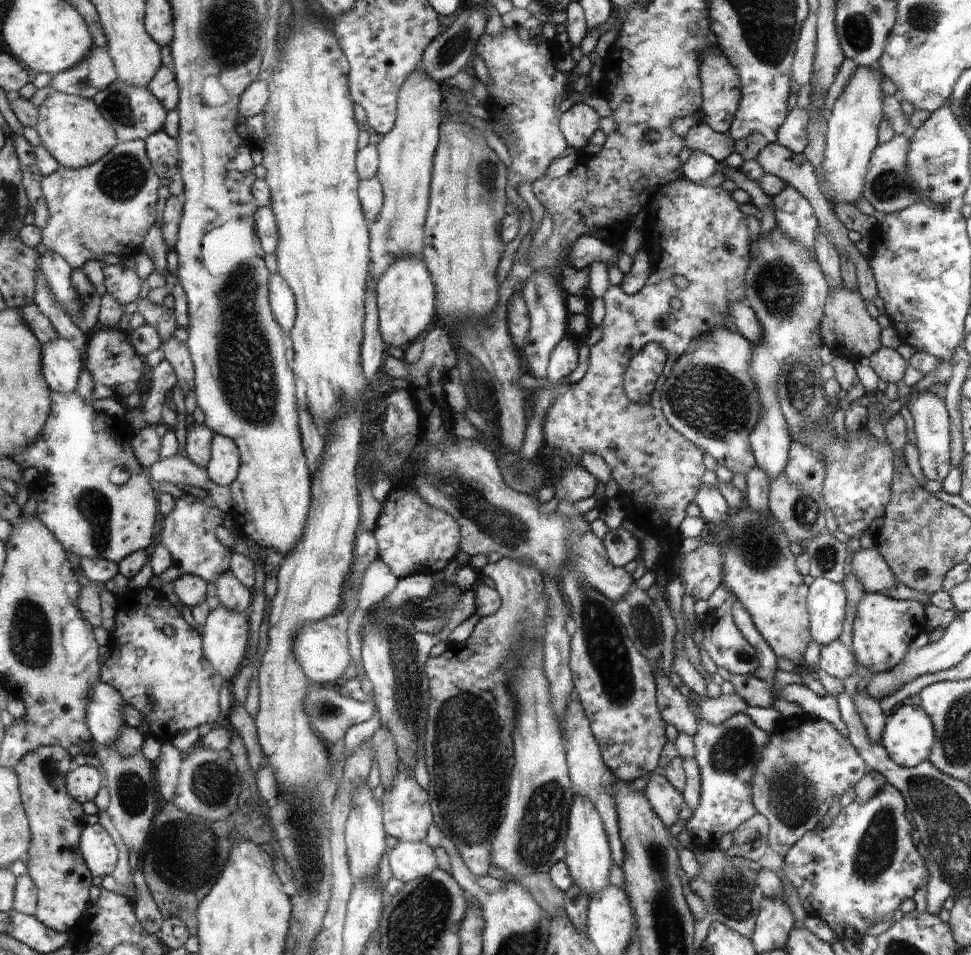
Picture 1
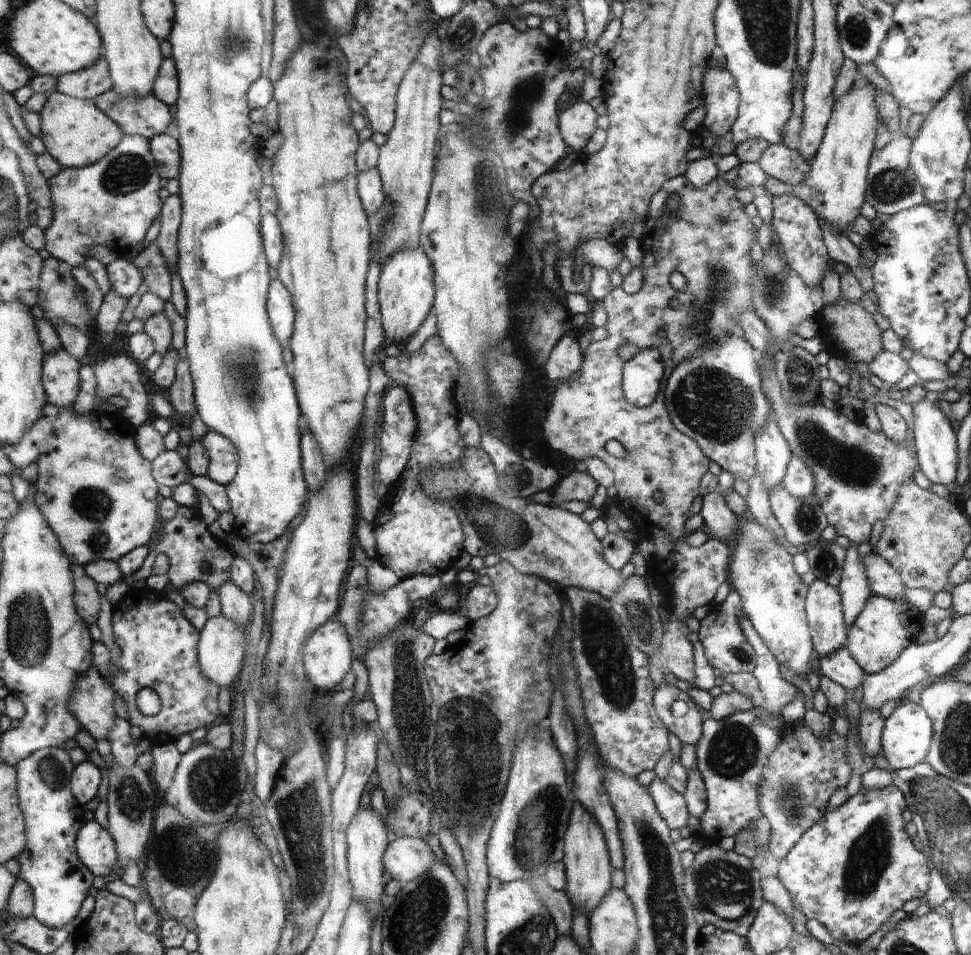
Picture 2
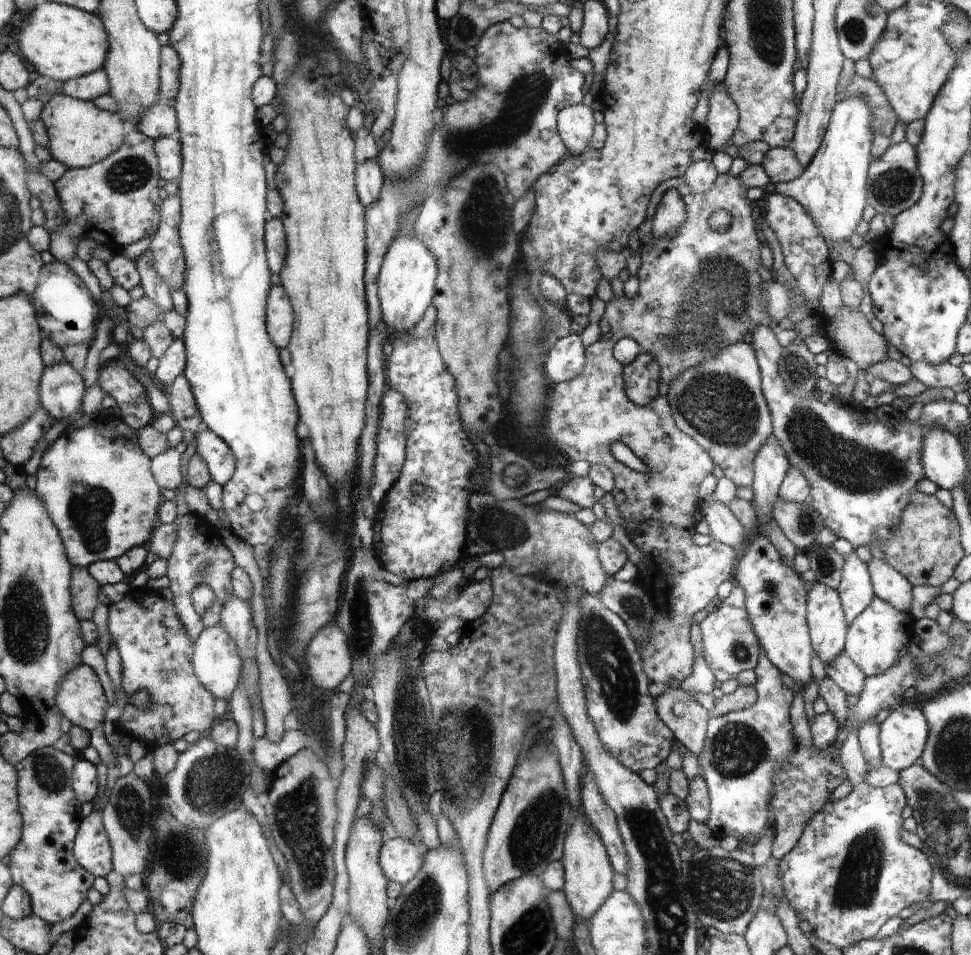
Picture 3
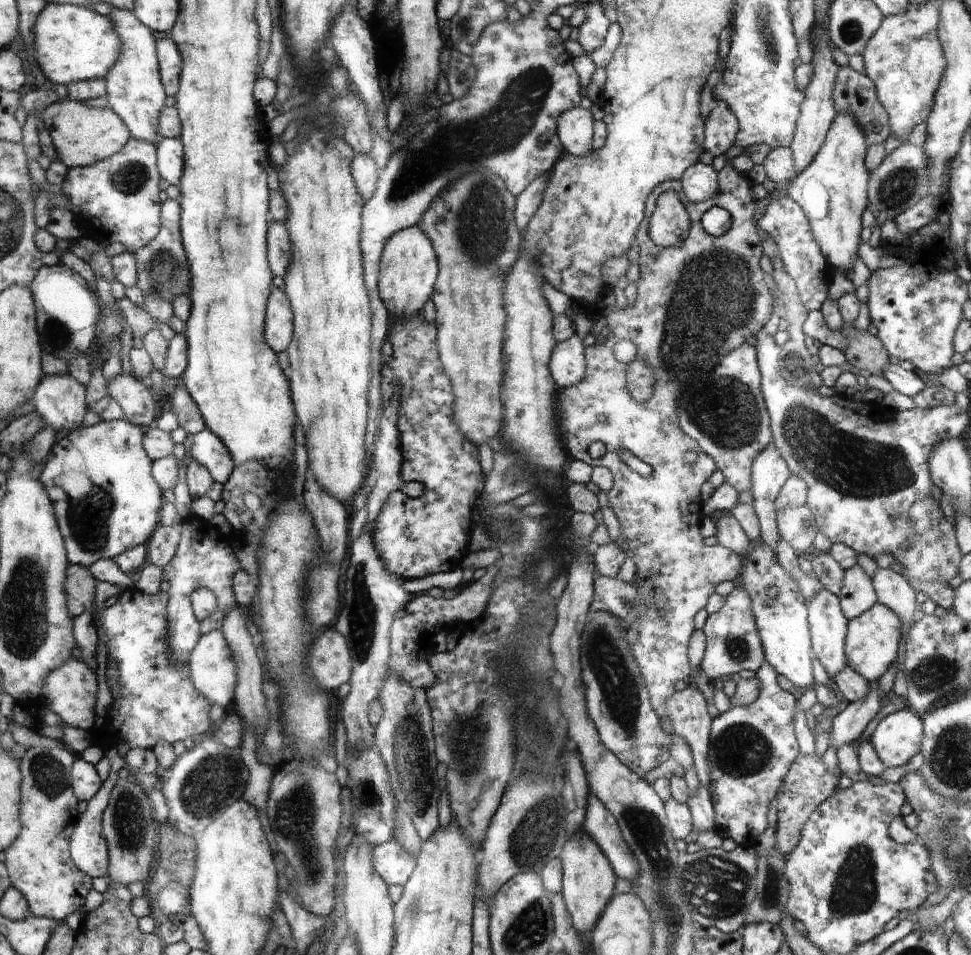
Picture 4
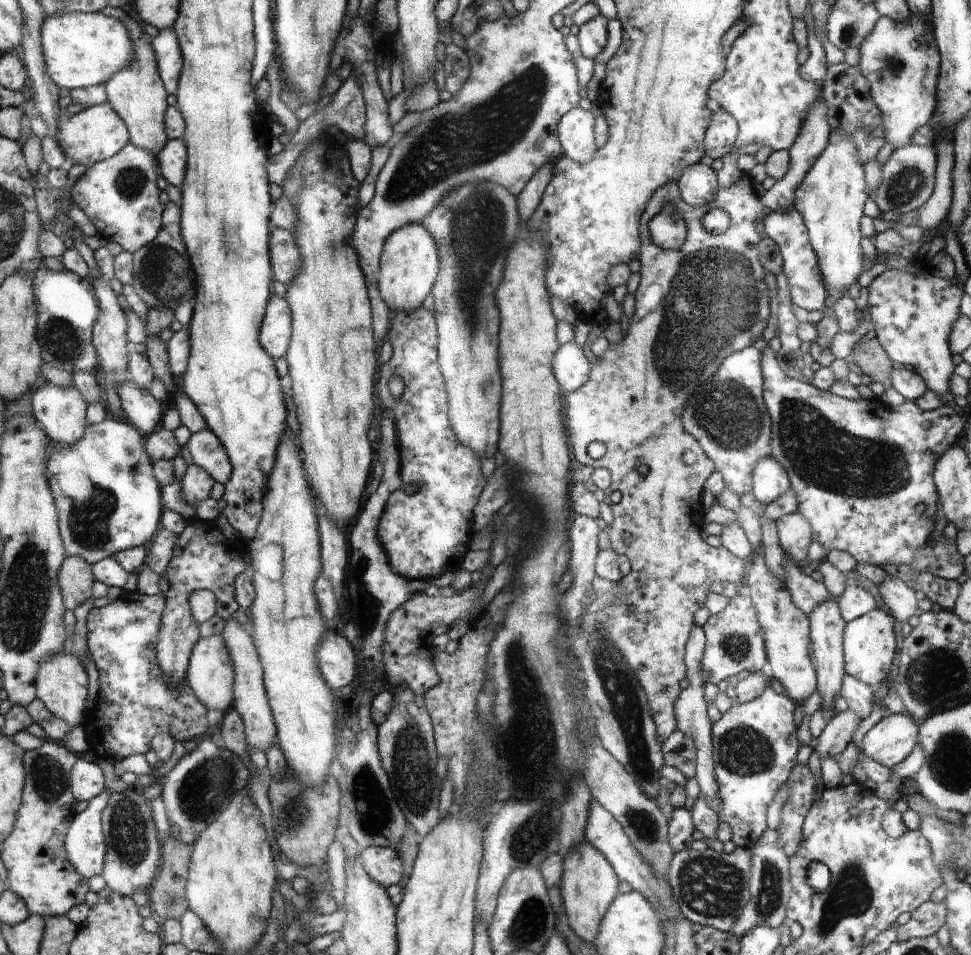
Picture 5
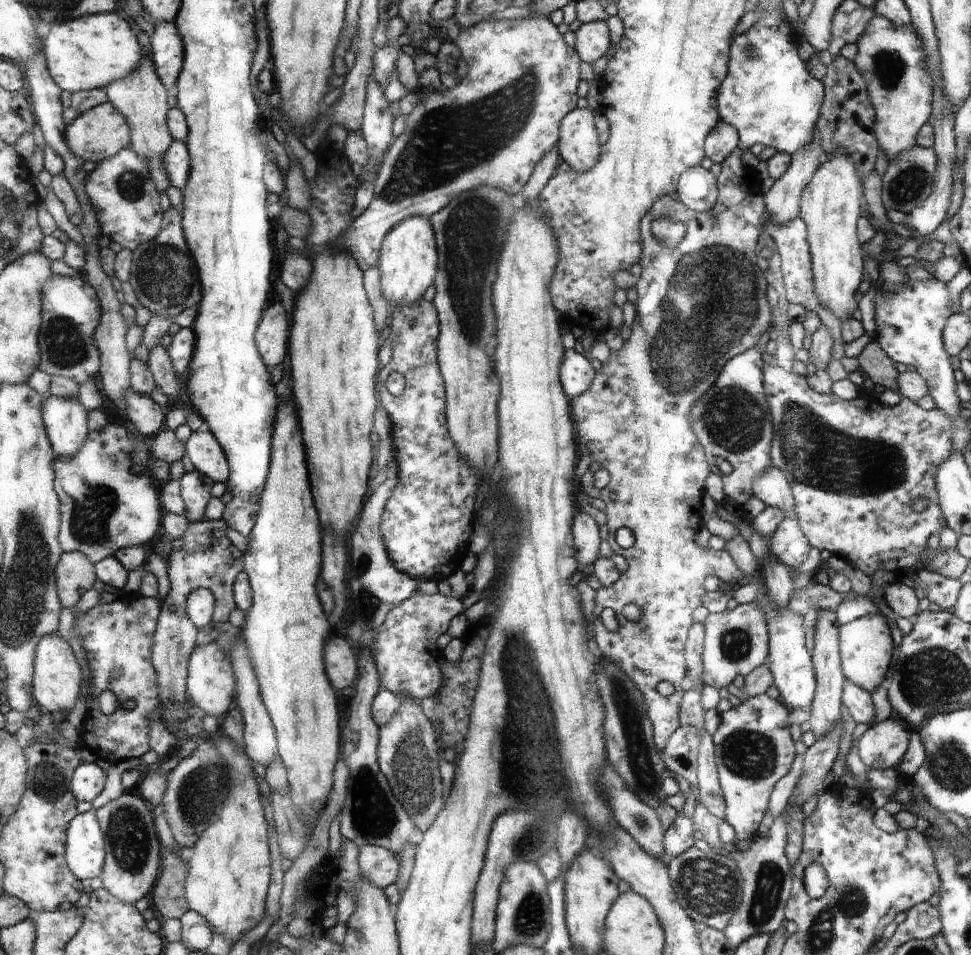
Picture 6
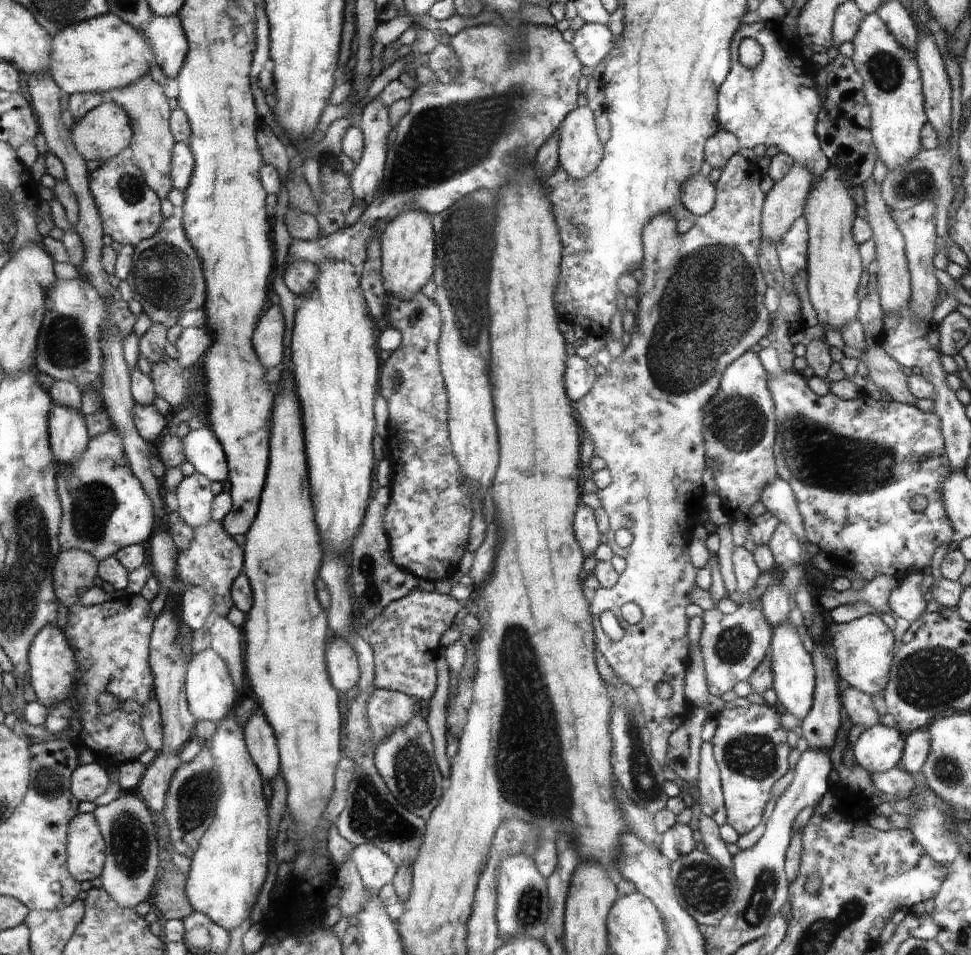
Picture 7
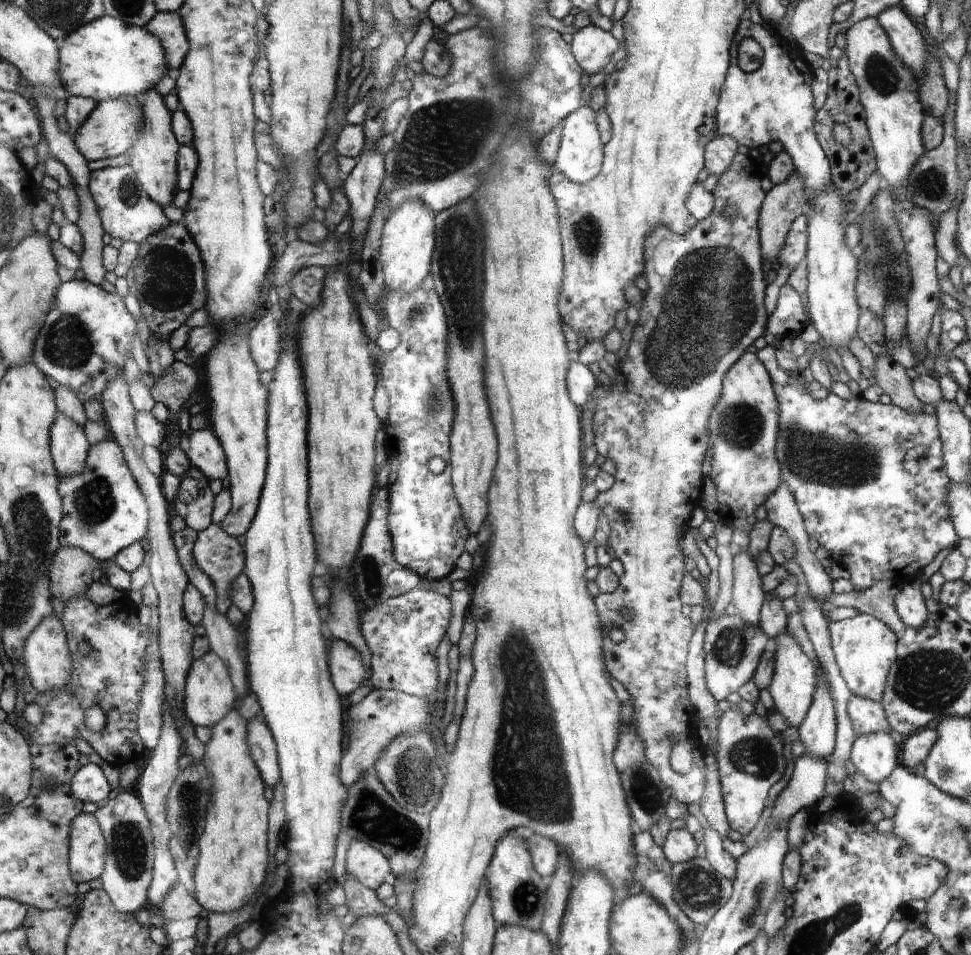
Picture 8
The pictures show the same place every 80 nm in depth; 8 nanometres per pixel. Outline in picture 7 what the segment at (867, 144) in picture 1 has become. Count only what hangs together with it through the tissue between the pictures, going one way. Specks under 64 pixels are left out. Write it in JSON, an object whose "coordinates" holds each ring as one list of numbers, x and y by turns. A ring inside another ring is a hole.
{"coordinates":[[829,166,820,178,814,179,806,198,804,212,808,234,806,270,810,302,819,324,838,332,841,332,842,328,848,328,858,314,856,290,859,290,858,284,862,274,858,246,852,238,856,204,848,190,850,188,844,178,844,172,838,166]]}

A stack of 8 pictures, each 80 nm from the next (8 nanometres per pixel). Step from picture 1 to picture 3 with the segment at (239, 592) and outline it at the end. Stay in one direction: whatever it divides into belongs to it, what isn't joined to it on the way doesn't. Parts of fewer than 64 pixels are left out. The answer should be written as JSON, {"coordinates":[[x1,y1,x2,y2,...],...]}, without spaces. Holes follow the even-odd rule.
{"coordinates":[[234,594,221,607,221,624,226,628,231,639,238,644,242,652,247,652,248,632,253,626,249,601,242,600]]}

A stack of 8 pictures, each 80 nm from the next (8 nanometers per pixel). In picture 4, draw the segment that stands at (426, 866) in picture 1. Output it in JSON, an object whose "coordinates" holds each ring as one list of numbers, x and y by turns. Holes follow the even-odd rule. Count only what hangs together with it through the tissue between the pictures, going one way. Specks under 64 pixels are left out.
{"coordinates":[[392,839,374,847,373,865,388,884,404,886,412,878,417,860]]}

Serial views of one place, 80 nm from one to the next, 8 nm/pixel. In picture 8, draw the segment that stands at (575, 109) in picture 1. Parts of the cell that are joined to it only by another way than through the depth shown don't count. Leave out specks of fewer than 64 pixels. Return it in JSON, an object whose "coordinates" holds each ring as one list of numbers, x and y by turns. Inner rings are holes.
{"coordinates":[[586,106,578,108,563,120,562,136,556,161,552,164,555,172,560,172,576,184,586,184,601,174,605,159,605,145,600,142,594,112]]}

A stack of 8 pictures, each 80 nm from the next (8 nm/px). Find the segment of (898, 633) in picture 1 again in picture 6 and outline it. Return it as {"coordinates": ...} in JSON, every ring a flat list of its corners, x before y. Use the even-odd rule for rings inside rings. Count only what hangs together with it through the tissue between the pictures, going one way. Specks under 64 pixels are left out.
{"coordinates":[[881,613,868,614,840,626,841,668,844,670,845,677,871,694,874,688,880,686,886,678,892,648,894,644,892,644,890,628]]}

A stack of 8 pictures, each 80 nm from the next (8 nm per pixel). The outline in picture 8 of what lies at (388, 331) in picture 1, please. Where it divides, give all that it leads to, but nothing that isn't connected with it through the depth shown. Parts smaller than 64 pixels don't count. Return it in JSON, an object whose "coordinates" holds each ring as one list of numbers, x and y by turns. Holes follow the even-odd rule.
{"coordinates":[[406,200,394,208,382,228,380,263,386,287,402,292,413,292,432,272,434,249,434,222,430,206,422,200]]}

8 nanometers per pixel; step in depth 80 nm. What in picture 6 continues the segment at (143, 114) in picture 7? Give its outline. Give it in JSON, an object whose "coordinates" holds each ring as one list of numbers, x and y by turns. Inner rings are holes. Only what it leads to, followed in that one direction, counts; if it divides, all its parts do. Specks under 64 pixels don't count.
{"coordinates":[[144,59,141,66,132,74,105,89,109,102,121,110,129,128,132,130,132,148,138,156,142,156,149,165,150,178,158,192,164,192,170,182,164,172,162,156,166,156,168,148,172,145,169,130,168,104,166,104,166,88,162,86,161,78,156,76,154,66,149,59]]}

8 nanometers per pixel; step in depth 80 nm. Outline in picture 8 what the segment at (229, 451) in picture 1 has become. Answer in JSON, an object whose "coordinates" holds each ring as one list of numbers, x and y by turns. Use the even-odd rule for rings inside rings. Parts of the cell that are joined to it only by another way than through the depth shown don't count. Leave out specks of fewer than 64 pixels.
{"coordinates":[[209,429,186,430,179,434,180,448,191,467,195,467,208,480,228,477,227,462,218,438]]}

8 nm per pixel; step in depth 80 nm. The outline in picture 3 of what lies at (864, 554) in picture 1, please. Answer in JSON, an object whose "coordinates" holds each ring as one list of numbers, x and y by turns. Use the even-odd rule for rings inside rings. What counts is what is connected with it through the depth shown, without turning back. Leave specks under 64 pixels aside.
{"coordinates":[[872,556,867,567,875,596,887,600,902,612,909,612,913,598,912,586,908,579,884,558]]}

